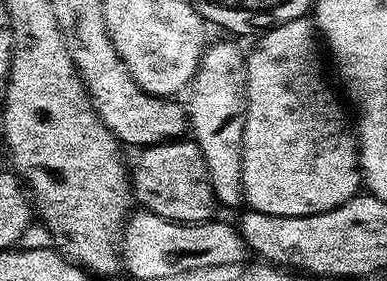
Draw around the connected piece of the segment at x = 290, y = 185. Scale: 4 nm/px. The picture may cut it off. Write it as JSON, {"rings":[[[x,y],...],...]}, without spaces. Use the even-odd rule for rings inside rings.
{"rings":[[[309,16],[297,17],[274,29],[265,30],[257,38],[254,50],[246,53],[246,122],[244,123],[244,139],[242,140],[242,166],[244,167],[245,204],[249,208],[268,215],[316,215],[324,211],[332,211],[344,202],[359,196],[363,188],[362,170],[360,168],[360,150],[358,139],[353,132],[346,130],[346,121],[342,118],[342,109],[330,90],[330,85],[322,81],[322,57],[318,54],[320,37],[316,26]]]}

